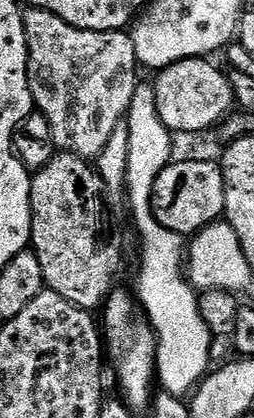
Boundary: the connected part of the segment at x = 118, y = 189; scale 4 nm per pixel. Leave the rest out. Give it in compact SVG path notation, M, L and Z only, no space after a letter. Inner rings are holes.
M140 81L133 92L133 100L127 109L125 125L121 124L109 136L109 142L99 153L97 169L103 181L103 194L107 197L107 208L112 219L119 218L123 214L123 189L127 186L127 194L131 197L131 214L135 217L135 226L139 229L139 238L143 241L143 255L139 258L139 294L137 302L142 313L155 331L155 373L157 382L166 393L176 396L187 396L198 387L208 373L211 362L211 342L213 335L201 320L197 291L185 277L184 266L184 235L177 232L169 232L169 228L161 228L151 215L151 189L157 180L157 176L165 169L167 163L172 161L171 154L172 131L165 128L161 116L157 112L157 96L154 85L150 81Z

